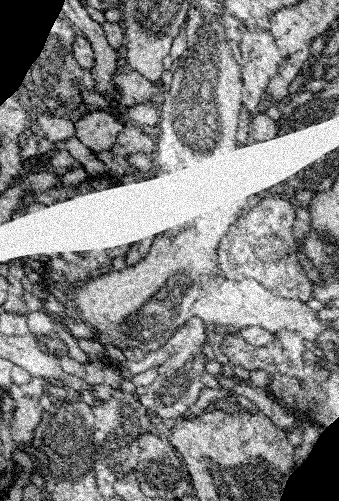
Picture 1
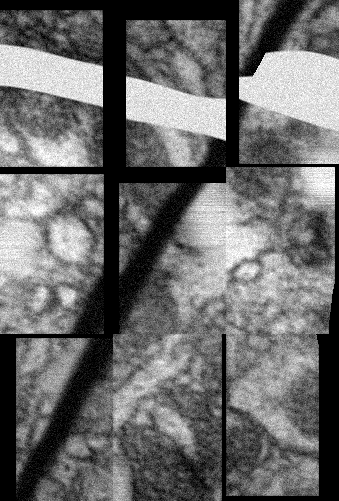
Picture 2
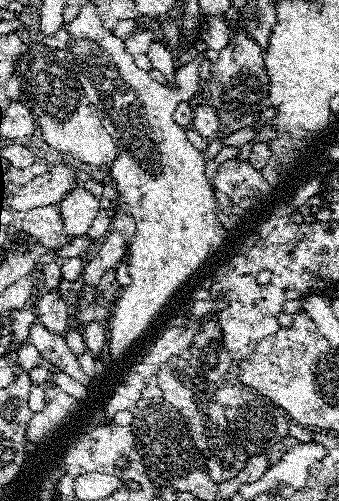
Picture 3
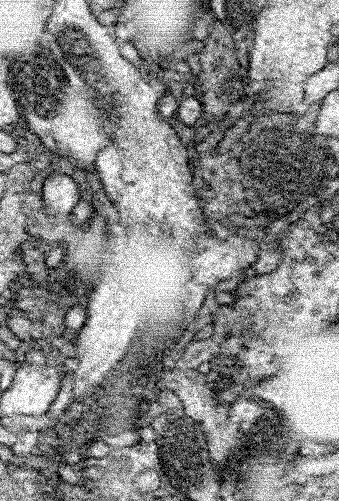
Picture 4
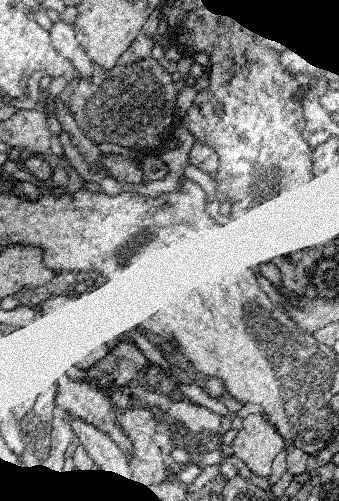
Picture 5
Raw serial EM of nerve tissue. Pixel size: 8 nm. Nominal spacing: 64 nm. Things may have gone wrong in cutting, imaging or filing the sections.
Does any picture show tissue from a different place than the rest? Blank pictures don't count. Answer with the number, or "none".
none

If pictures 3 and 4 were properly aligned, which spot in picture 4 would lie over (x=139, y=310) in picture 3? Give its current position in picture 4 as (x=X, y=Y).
(x=120, y=296)

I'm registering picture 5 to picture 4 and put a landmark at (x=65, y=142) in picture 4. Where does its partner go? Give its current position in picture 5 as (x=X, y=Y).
(x=19, y=290)

